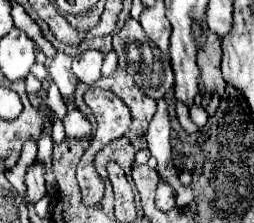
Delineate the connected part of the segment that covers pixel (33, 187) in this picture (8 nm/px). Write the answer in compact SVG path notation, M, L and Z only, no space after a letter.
M34 161L34 165L28 169L28 173L24 177L24 183L26 183L26 205L36 205L46 195L42 171L44 169L40 167L40 163Z

